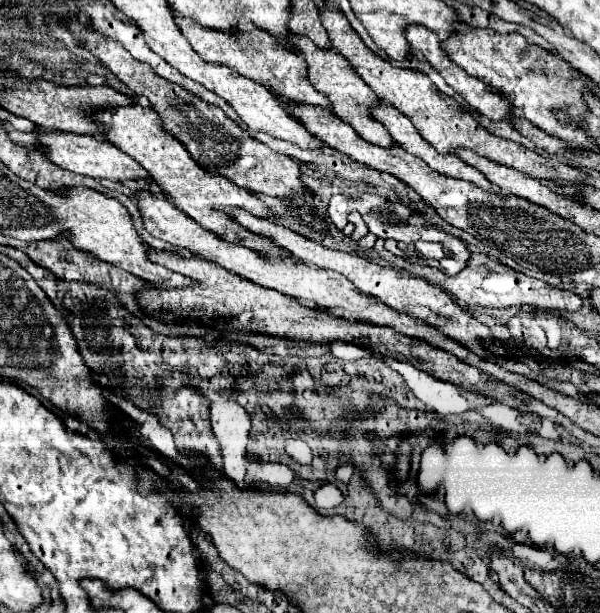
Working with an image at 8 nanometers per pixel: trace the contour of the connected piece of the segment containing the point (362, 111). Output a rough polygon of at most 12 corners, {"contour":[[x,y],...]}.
{"contour":[[303,35],[289,41],[305,55],[309,81],[365,141],[391,147],[371,119],[381,105],[351,63]]}

